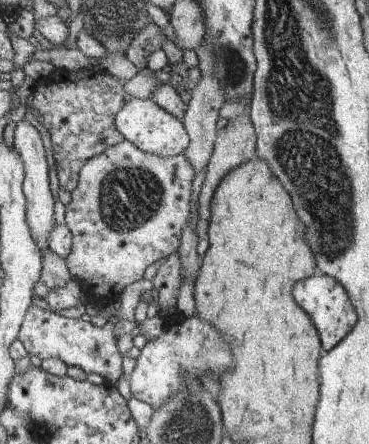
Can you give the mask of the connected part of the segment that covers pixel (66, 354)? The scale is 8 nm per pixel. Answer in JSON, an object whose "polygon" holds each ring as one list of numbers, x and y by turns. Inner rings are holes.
{"polygon":[[31,305,26,311,20,327,18,339,29,355,40,358,61,359,63,363,77,365,87,374,97,373,110,385,117,386,119,377,123,375,123,356,117,346,117,336,113,330,114,324,109,322,104,326,95,326,81,318,67,318,58,315,53,310]]}

